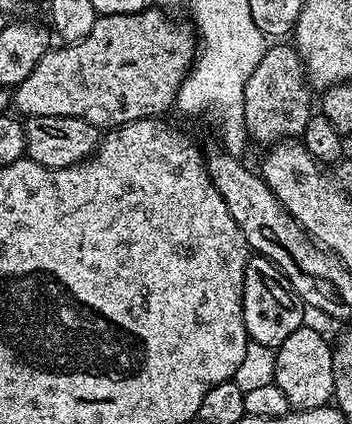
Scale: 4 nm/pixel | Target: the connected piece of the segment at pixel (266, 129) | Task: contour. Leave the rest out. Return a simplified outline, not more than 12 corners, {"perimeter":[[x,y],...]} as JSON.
{"perimeter":[[291,44],[246,79],[242,129],[263,147],[299,138],[314,93]]}

